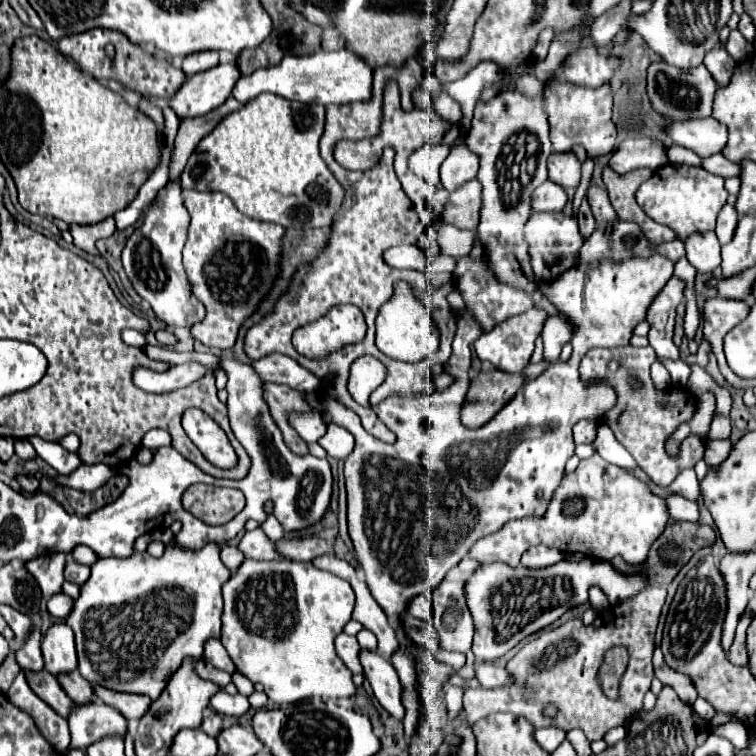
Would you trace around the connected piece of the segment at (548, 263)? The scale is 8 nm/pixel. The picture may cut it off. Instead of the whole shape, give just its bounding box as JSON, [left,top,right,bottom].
[523,213,585,283]

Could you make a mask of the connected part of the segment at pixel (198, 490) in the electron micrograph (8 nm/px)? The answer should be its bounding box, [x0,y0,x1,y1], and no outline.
[181,487,245,525]

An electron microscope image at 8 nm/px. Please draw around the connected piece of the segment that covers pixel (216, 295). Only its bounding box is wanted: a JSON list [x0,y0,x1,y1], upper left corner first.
[183,191,285,349]

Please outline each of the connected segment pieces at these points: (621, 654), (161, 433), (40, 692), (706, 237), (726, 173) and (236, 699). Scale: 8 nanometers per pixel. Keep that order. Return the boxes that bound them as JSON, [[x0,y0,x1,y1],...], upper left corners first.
[[601,647,627,699],[143,429,171,451],[27,671,75,719],[685,231,721,273],[703,153,741,177],[211,691,249,717]]

